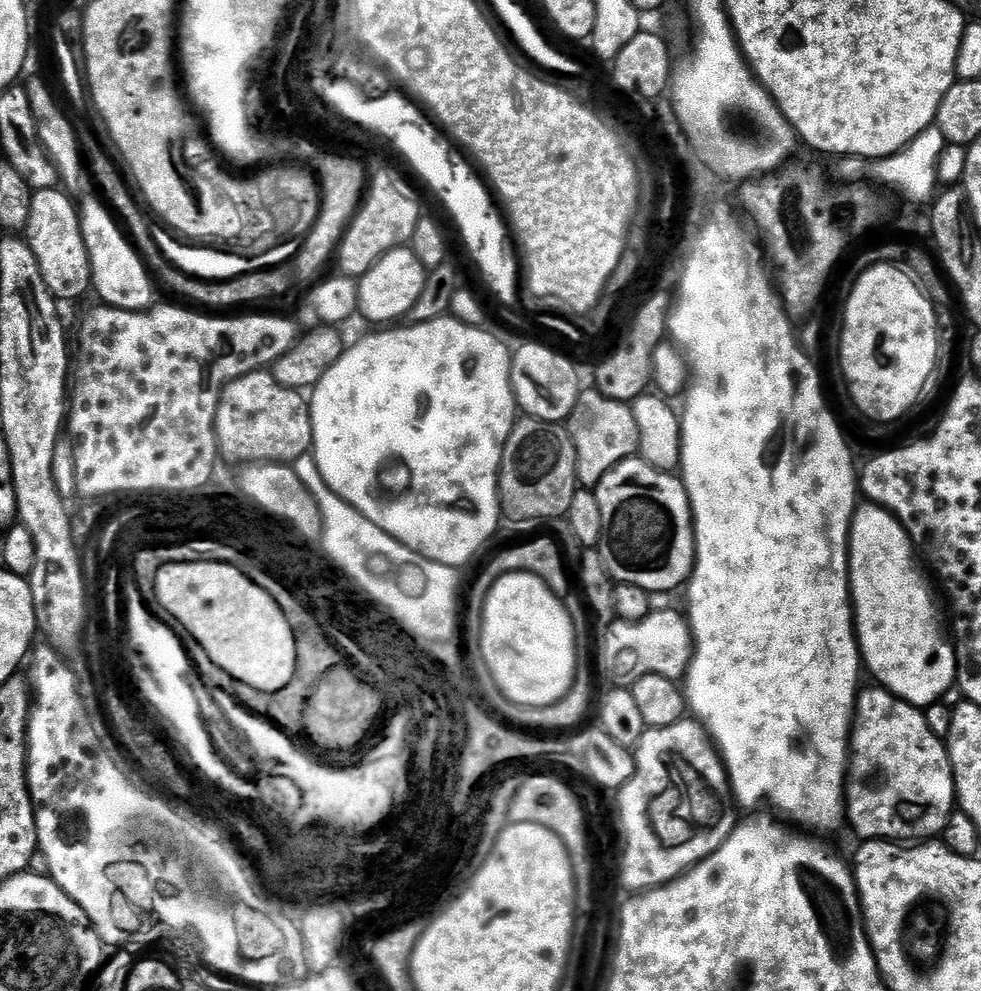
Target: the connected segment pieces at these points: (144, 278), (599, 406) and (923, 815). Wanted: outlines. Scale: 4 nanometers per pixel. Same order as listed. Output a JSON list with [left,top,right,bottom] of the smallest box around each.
[[78,195,154,312],[566,390,640,485],[844,686,958,841]]

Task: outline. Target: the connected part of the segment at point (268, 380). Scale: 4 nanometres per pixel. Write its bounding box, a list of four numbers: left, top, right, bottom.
[216,370,312,466]

